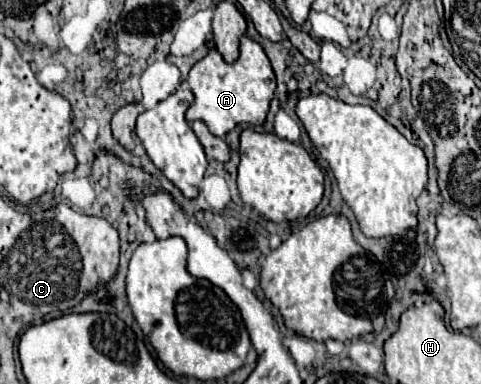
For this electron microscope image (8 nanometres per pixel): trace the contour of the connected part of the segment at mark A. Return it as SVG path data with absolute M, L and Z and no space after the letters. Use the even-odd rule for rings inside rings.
M243 37L241 53L235 63L231 65L225 63L223 57L213 49L205 59L193 65L187 85L195 95L193 105L187 109L187 121L193 123L201 119L207 123L209 131L215 137L225 137L225 133L239 123L251 123L251 125L265 123L269 103L275 93L275 73L263 47Z

